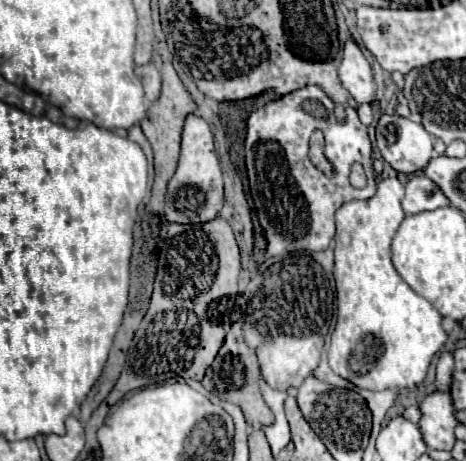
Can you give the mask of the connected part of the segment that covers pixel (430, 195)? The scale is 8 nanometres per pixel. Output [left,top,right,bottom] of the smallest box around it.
[402,173,450,215]

